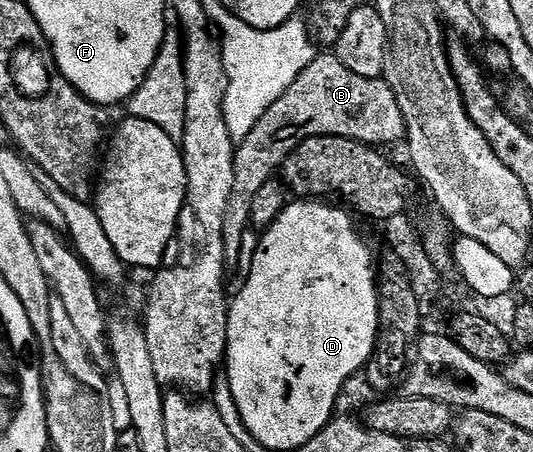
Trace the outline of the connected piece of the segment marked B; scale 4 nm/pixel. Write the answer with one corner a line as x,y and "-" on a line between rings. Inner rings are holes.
318,53
250,134
240,139
235,174
238,191
246,196
257,194
263,184
274,181
273,173
284,167
291,152
314,136
343,136
378,148
389,148
392,142
399,141
405,134
407,110
394,83
383,79
359,73
340,53

